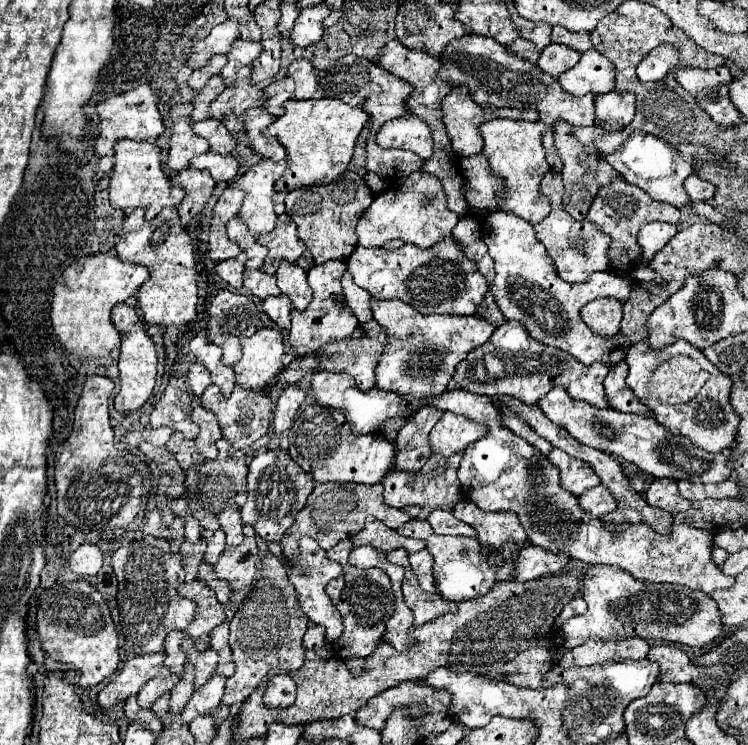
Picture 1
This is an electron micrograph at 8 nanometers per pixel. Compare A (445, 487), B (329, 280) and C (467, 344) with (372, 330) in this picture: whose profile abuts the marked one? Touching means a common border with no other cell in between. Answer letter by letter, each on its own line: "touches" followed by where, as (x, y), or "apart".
A: apart
B: touches (338, 340)
C: touches (383, 350)

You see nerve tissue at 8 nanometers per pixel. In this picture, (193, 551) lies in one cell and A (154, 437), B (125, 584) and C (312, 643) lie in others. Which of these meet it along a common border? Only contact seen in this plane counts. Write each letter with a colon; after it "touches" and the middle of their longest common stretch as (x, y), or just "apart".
A: apart
B: touches (182, 565)
C: apart

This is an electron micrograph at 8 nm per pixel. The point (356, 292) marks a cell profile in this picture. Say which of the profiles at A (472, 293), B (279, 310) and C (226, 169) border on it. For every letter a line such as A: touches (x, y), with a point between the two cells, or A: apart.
A: touches (358, 285)
B: apart
C: apart

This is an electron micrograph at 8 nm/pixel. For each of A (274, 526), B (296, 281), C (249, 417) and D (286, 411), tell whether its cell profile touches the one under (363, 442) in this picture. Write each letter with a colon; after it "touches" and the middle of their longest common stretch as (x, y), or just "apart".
A: touches (299, 466)
B: apart
C: apart
D: touches (292, 422)

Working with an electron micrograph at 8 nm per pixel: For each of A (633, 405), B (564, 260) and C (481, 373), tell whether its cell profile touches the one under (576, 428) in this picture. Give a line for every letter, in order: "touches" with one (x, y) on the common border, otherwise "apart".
A: touches (631, 413)
B: apart
C: touches (572, 397)

